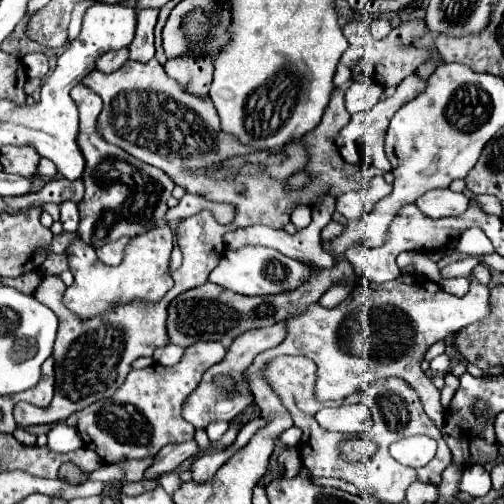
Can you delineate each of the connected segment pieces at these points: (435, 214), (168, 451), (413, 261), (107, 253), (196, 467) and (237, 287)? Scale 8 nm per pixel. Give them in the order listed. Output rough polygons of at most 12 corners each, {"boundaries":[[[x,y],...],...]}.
{"boundaries":[[[428,190],[416,206],[430,218],[462,214],[468,196]],[[196,442],[168,444],[144,472],[158,478],[199,453]],[[400,254],[400,268],[440,282],[438,264],[426,254]],[[126,238],[96,250],[98,258],[109,266],[124,260]],[[200,456],[190,464],[194,482],[212,480],[222,456]],[[272,248],[228,250],[208,280],[244,296],[296,290],[312,268]]]}

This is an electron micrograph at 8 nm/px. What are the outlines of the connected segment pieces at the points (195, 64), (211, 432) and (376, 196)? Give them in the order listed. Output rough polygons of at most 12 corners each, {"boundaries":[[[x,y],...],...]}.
{"boundaries":[[[170,58],[164,70],[182,90],[208,98],[214,66]],[[214,422],[206,428],[212,442],[228,430],[228,422]],[[383,176],[370,180],[371,203],[366,202],[364,210],[391,194],[393,186]]]}

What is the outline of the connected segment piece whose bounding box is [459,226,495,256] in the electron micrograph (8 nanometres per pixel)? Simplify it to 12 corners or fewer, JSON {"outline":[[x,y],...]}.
{"outline":[[476,226],[464,231],[459,242],[473,242],[473,255],[495,252]]}

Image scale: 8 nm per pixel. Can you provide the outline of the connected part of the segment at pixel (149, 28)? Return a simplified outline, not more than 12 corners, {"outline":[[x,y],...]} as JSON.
{"outline":[[158,10],[138,14],[136,36],[128,46],[130,58],[154,58],[154,26]]}

